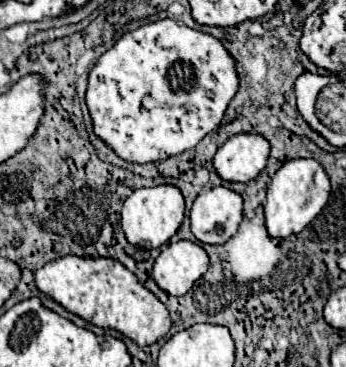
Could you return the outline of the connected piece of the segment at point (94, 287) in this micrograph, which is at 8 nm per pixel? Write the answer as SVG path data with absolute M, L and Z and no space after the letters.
M65 255L53 259L35 271L35 283L43 293L47 293L71 313L97 327L117 329L141 347L157 343L157 339L167 335L171 329L167 307L143 283L139 283L139 279L123 263L111 257L85 259L77 255Z

